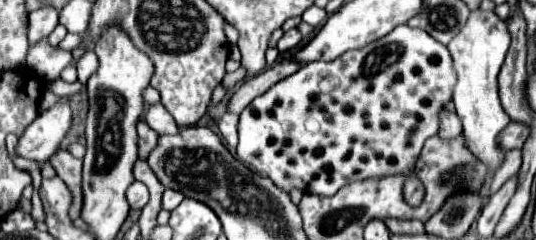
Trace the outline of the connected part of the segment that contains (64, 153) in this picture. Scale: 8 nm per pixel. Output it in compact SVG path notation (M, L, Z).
M58 150L58 152L52 154L50 164L54 166L56 174L58 174L66 184L68 184L68 188L70 188L70 192L72 192L72 196L74 196L74 202L72 202L72 208L70 208L70 216L72 216L72 218L78 218L83 206L83 160L74 158L68 150Z

